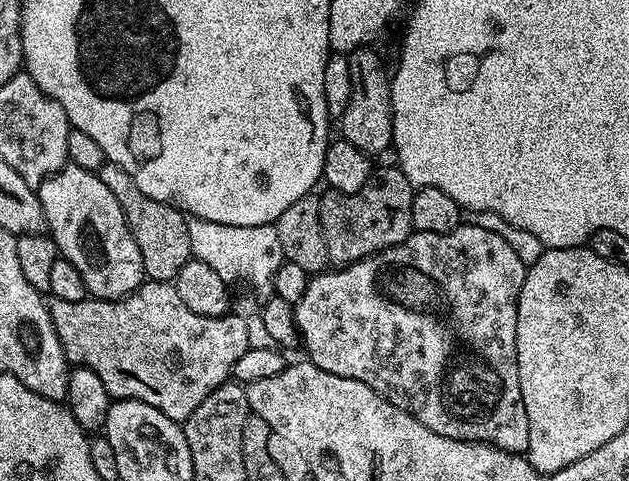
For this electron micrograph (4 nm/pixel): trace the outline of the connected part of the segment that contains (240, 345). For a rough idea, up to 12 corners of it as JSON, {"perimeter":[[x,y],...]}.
{"perimeter":[[174,283],[52,299],[68,365],[187,420],[251,347]]}

